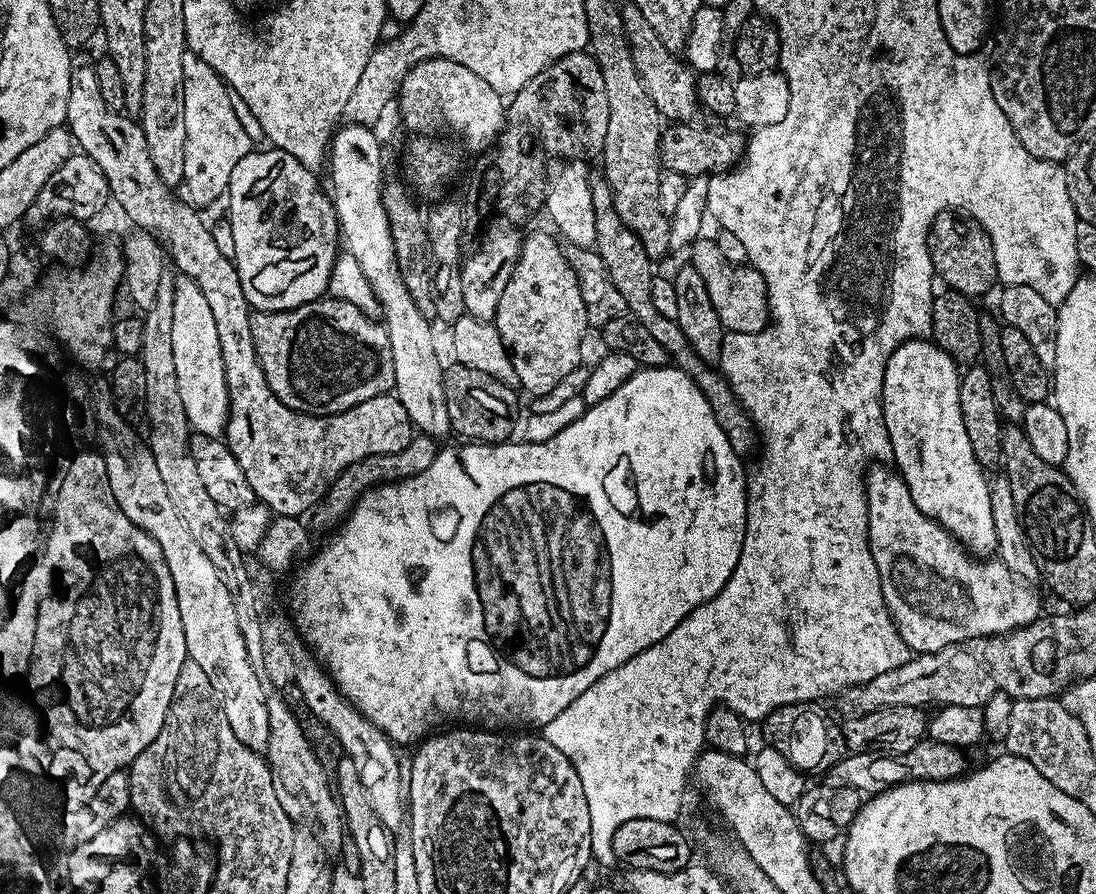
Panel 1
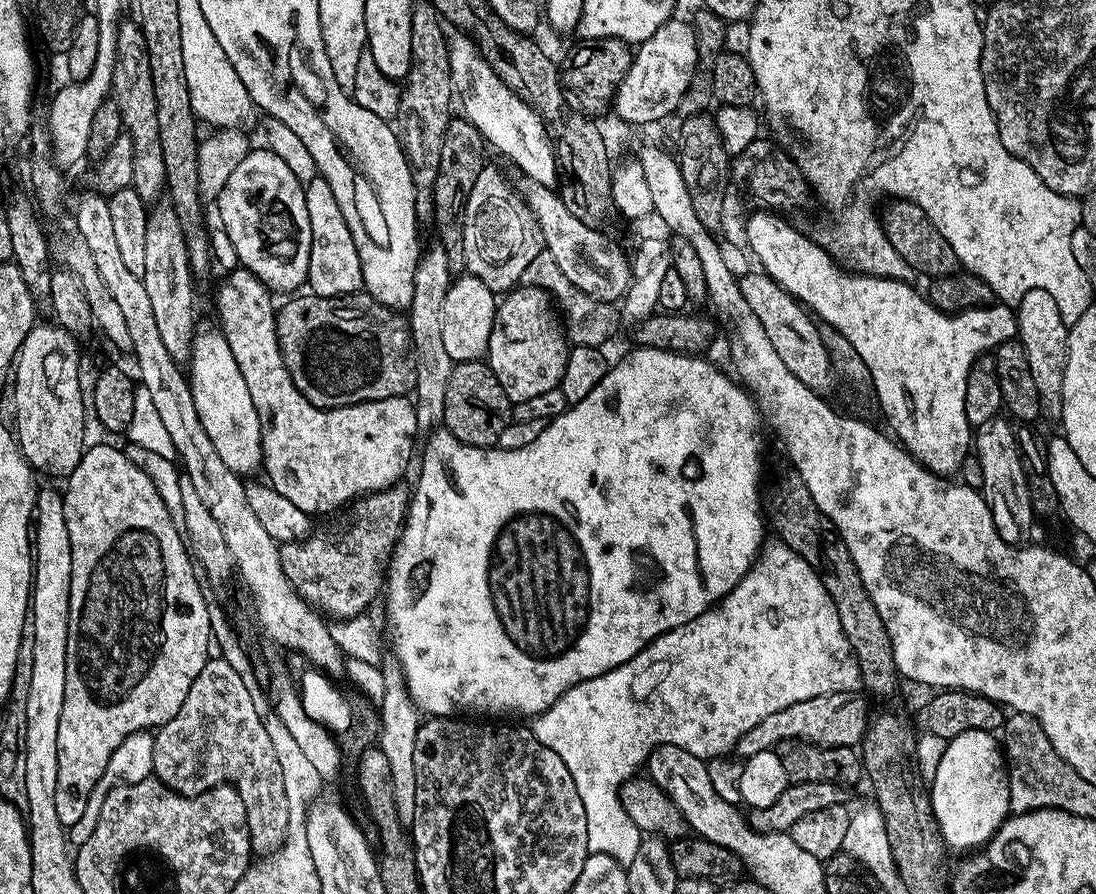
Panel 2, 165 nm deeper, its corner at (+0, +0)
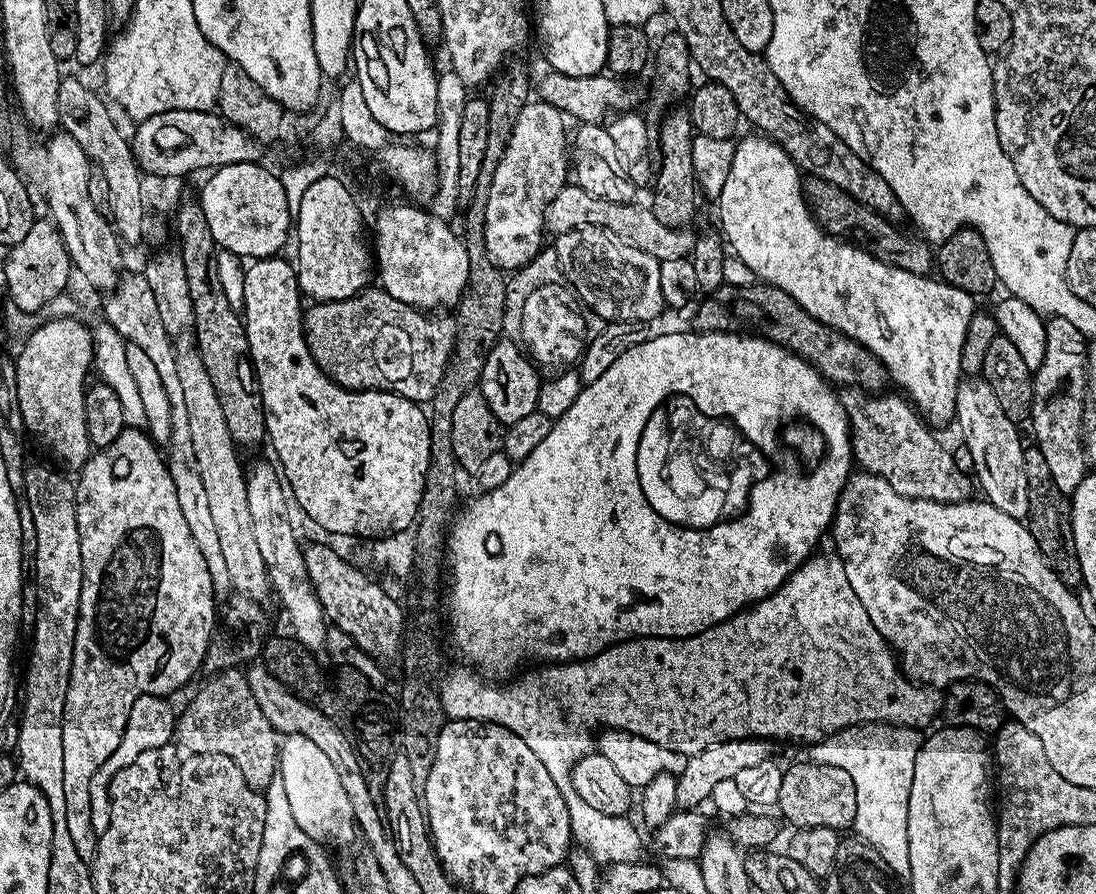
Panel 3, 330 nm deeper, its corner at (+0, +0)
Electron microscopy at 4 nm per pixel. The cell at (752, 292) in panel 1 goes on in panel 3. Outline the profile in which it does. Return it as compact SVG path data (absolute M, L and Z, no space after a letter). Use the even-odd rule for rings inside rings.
M846 388L839 393L840 404L848 415L848 426L852 437L852 454L855 463L867 472L880 476L898 494L906 498L922 498L943 504L957 504L969 499L974 492L974 480L967 471L963 472L952 461L952 456L936 441L931 427L922 419L919 412L903 395L884 396L885 394L869 394L862 388Z

